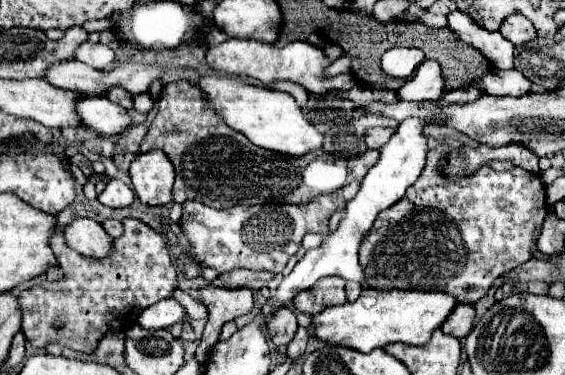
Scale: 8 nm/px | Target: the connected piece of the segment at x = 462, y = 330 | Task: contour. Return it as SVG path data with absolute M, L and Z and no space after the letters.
M458 304L456 310L452 310L452 314L448 316L448 320L444 320L442 332L462 340L472 330L472 326L474 326L474 306L472 304Z

